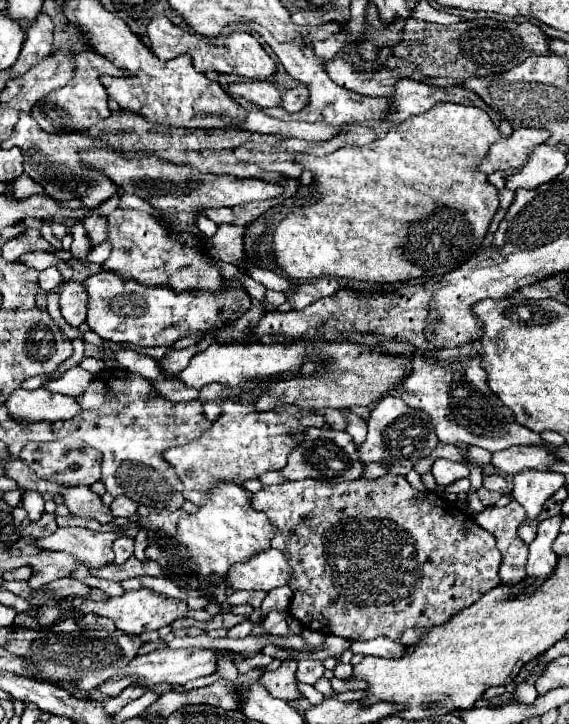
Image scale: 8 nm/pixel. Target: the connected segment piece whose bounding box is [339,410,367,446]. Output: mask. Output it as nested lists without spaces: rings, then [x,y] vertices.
[[[339,410],[345,418],[347,418],[347,432],[353,436],[353,440],[355,440],[355,444],[359,446],[359,440],[363,440],[363,436],[367,434],[367,424],[365,424],[365,420],[363,418],[359,418],[359,416],[355,416],[351,410]]]

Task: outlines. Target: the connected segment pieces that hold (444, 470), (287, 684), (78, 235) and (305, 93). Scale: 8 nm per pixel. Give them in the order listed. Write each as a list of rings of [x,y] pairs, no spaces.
[[[435,460],[433,464],[433,470],[431,474],[435,476],[437,484],[439,486],[447,486],[455,480],[461,480],[461,478],[469,478],[469,468],[467,464],[459,464],[459,462],[449,462],[449,460]]]
[[[297,660],[283,662],[275,672],[265,672],[263,680],[267,680],[267,688],[271,688],[273,696],[279,696],[283,700],[297,700],[299,690],[295,686],[295,672],[297,672]]]
[[[81,224],[73,226],[71,228],[71,236],[73,236],[73,242],[70,251],[73,258],[84,259],[93,248],[85,228]]]
[[[301,82],[297,88],[287,90],[283,94],[283,108],[287,112],[299,112],[307,106],[307,100],[309,100],[309,90],[307,90],[307,84]]]

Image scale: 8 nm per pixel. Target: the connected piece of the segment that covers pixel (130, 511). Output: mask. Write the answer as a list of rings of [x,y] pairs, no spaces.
[[[117,496],[113,500],[113,504],[111,504],[111,512],[113,512],[113,516],[127,516],[127,518],[131,518],[137,512],[137,504],[131,498],[127,498],[127,496]]]

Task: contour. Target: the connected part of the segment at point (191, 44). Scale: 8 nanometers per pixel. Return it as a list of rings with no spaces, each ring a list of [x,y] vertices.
[[[157,14],[151,18],[147,26],[147,38],[151,44],[149,46],[151,52],[159,56],[159,60],[171,60],[179,54],[189,54],[193,58],[193,66],[197,72],[215,70],[215,72],[239,74],[239,76],[257,78],[257,80],[271,80],[271,76],[275,74],[275,62],[249,32],[233,32],[227,36],[227,46],[215,46],[215,44],[207,44],[205,38],[201,38],[199,34],[185,32],[183,28],[171,24],[165,16]]]

